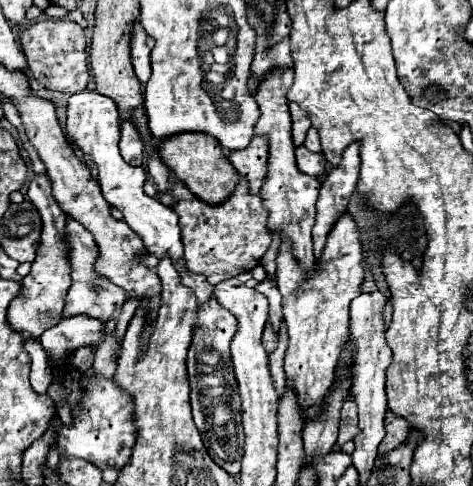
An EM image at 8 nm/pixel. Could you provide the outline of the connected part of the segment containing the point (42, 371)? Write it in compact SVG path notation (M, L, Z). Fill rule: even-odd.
M26 338L24 348L30 354L32 360L32 372L30 372L30 384L38 394L46 394L50 382L52 382L52 370L50 362L46 358L46 352L42 350L42 344L38 338Z

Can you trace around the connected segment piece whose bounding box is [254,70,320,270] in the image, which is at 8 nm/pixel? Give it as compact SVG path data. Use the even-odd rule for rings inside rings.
M274 70L266 74L260 82L256 102L260 108L260 118L254 126L254 136L268 138L268 174L260 188L260 196L264 200L264 208L268 210L268 228L272 232L280 232L280 236L290 238L296 260L304 270L314 268L314 252L312 252L312 226L316 216L316 198L320 190L320 180L310 174L302 174L296 166L294 158L294 142L292 142L292 124L288 112L286 92L292 86L294 72L292 70Z

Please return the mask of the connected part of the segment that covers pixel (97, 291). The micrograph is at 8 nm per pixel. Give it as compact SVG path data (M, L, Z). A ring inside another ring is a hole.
M68 216L64 242L66 242L66 248L68 248L68 262L70 262L70 268L72 268L72 272L70 272L72 286L70 286L68 296L66 296L64 316L86 314L86 316L98 318L102 322L110 320L114 310L124 304L126 294L118 286L106 282L106 278L98 278L98 274L94 272L94 260L98 258L98 248L96 248L96 242L94 242L92 234L80 222L74 222L74 218Z

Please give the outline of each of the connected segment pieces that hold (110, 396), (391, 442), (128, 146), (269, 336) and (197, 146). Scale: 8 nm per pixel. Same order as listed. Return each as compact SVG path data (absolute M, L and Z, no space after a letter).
M100 378L88 390L84 390L82 400L72 414L74 424L70 428L60 424L58 428L56 450L60 458L82 458L98 468L116 466L120 470L128 462L130 450L136 440L136 426L132 424L128 394L122 392L116 386L116 382L112 382L112 378L110 380Z
M390 410L386 412L386 438L380 442L378 450L384 454L392 448L396 448L398 444L402 444L408 436L408 422L404 418L398 418L396 414L390 414Z
M122 122L122 138L120 138L120 154L130 166L142 164L144 142L138 136L138 130L132 122Z
M266 322L266 330L262 336L262 346L266 346L266 352L276 350L278 346L278 332L274 330L274 326L270 326L270 322Z
M202 132L174 134L166 140L158 140L156 150L158 150L162 162L178 176L178 180L182 180L190 188L192 194L196 194L198 198L202 198L208 204L226 200L240 178L238 172L234 170L234 166L230 164L228 156L220 148L220 142L210 134L202 134Z

